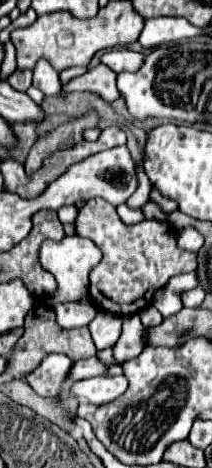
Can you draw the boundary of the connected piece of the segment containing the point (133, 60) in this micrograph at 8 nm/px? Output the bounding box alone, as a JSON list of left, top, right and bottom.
[101,49,145,73]

